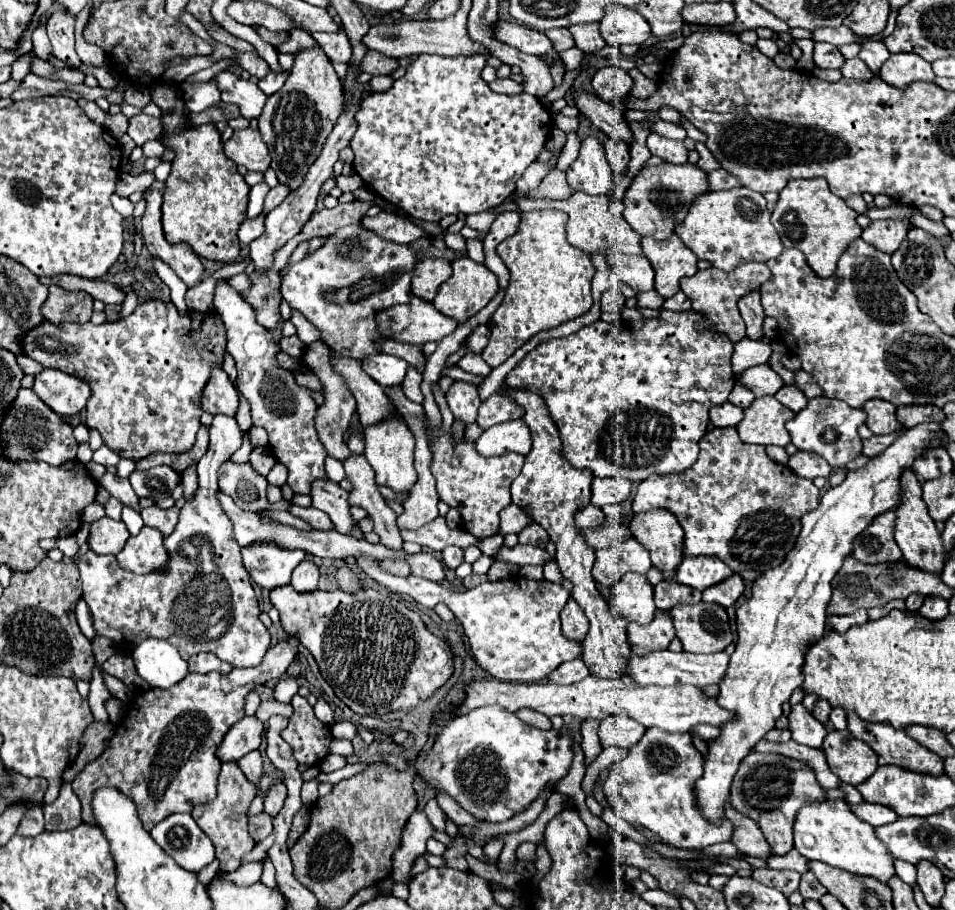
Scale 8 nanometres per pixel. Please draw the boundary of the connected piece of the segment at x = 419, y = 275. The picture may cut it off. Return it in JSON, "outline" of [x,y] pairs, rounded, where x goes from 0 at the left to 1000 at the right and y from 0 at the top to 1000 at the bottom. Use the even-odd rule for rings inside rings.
{"outline":[[[441,287],[432,302],[432,324],[437,324],[443,331],[453,331],[460,313],[470,304],[470,287]]]}

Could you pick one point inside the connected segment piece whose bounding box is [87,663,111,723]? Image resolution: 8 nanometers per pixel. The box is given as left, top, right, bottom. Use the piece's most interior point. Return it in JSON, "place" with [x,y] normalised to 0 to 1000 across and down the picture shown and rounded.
{"place":[104,762]}

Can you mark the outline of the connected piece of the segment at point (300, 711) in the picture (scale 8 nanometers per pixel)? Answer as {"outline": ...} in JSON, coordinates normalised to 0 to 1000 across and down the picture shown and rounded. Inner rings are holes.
{"outline":[[[309,764],[305,768],[307,786],[294,810],[305,819],[307,832],[313,841],[332,841],[345,827],[345,816],[349,812],[345,799],[328,786],[328,777],[321,768]]]}

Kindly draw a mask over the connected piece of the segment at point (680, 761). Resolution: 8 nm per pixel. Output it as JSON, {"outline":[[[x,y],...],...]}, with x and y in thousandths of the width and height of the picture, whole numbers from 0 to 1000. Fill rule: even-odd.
{"outline":[[[680,801],[661,827],[640,843],[631,863],[640,887],[665,911],[680,911],[694,929],[709,933],[736,933],[747,926],[765,924],[768,904],[740,902],[728,878],[728,858],[736,852],[736,832],[726,823],[721,805],[696,805]]]}

